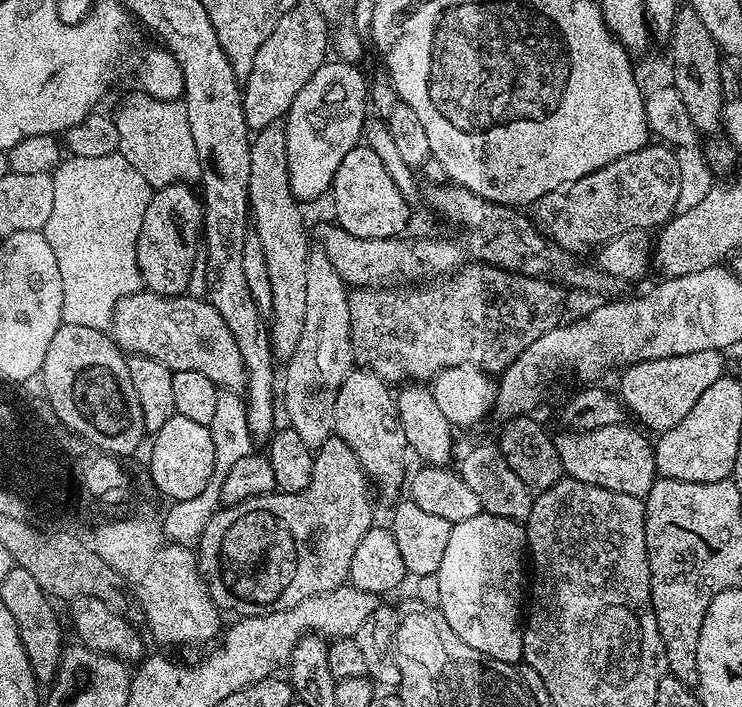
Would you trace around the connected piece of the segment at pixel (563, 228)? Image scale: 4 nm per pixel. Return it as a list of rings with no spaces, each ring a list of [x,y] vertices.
[[[649,142],[634,154],[626,154],[622,158],[570,182],[565,188],[550,190],[546,194],[542,194],[542,198],[538,198],[536,203],[531,205],[530,217],[537,230],[546,239],[565,248],[568,252],[581,254],[580,252],[586,251],[587,248],[599,249],[608,241],[627,232],[659,229],[677,214],[679,181],[680,170],[675,151],[663,143]]]

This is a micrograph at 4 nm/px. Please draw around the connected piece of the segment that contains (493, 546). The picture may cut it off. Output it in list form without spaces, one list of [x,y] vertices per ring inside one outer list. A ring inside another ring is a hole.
[[[483,510],[474,518],[466,518],[466,522],[453,524],[450,530],[450,542],[446,546],[446,554],[442,557],[442,566],[436,571],[436,576],[440,599],[438,610],[444,615],[446,622],[450,622],[450,630],[454,630],[454,634],[458,634],[458,638],[462,638],[466,646],[474,646],[474,650],[498,662],[519,665],[524,658],[522,601],[526,592],[520,587],[523,584],[525,587],[526,584],[525,525],[514,520],[491,516],[489,512]]]

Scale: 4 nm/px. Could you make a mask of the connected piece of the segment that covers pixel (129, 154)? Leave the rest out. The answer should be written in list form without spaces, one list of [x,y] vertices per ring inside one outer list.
[[[143,90],[135,91],[124,95],[112,110],[118,131],[117,152],[154,190],[170,184],[197,181],[201,172],[200,159],[183,101],[158,100]]]

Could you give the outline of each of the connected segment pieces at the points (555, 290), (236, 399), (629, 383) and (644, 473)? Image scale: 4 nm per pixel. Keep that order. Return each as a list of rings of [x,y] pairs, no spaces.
[[[483,262],[465,263],[455,272],[445,275],[443,278],[433,279],[431,282],[421,283],[419,286],[357,288],[348,293],[350,326],[352,327],[352,358],[361,369],[374,373],[389,386],[396,386],[401,382],[428,382],[443,368],[463,364],[473,364],[489,374],[499,374],[505,372],[516,361],[518,354],[522,354],[522,350],[526,350],[526,346],[530,346],[530,342],[538,342],[538,338],[542,338],[542,334],[554,330],[561,323],[562,317],[565,315],[565,293],[565,289],[560,284],[553,283],[549,279],[523,276],[521,273],[508,272],[506,269],[496,268],[494,265]]]
[[[221,389],[216,396],[218,400],[217,406],[214,406],[214,415],[209,424],[211,430],[211,438],[214,443],[214,464],[215,470],[212,471],[211,482],[207,484],[202,494],[198,494],[193,499],[184,499],[175,501],[168,507],[166,516],[162,518],[161,528],[164,536],[173,544],[182,544],[185,546],[195,545],[201,533],[204,532],[209,524],[212,514],[219,509],[221,484],[226,473],[230,470],[234,463],[241,458],[246,458],[253,453],[254,441],[249,434],[249,426],[246,424],[245,401],[243,397],[228,389]]]
[[[698,350],[690,354],[629,364],[619,373],[618,396],[625,409],[631,415],[633,412],[649,433],[665,432],[678,426],[678,422],[682,422],[682,418],[686,418],[686,414],[694,410],[694,402],[702,398],[704,391],[709,386],[714,386],[720,376],[725,375],[724,360],[720,356],[723,355],[717,350]]]
[[[622,423],[589,432],[562,431],[555,441],[563,475],[590,486],[602,486],[606,490],[641,498],[647,496],[650,486],[658,479],[654,444],[639,427],[628,427],[627,423]]]

